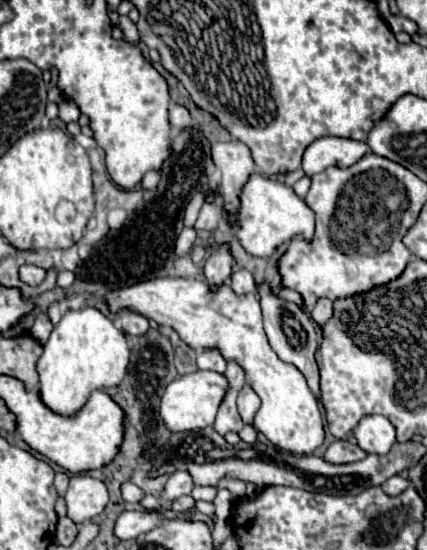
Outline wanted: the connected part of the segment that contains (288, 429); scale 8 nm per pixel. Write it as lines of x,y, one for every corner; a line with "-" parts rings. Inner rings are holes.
164,277
118,289
104,299
112,311
134,309
144,317
154,319
158,325
174,327
180,339
194,351
218,349
226,361
238,363
244,369
246,383
260,397
260,409
256,411
254,427
276,447
290,453
308,455
322,445
324,429
318,399
308,389
304,375
294,365
280,361
268,345
262,311
254,293
238,297
228,283
212,289
200,279

